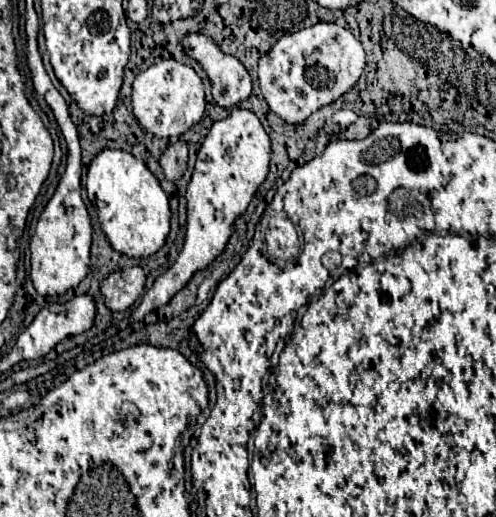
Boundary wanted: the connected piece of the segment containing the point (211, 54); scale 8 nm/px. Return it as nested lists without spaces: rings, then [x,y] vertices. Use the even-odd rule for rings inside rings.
[[[191,32],[191,34],[187,34],[187,36],[181,38],[181,48],[183,48],[183,52],[185,52],[189,58],[193,58],[195,62],[199,62],[201,68],[205,70],[205,74],[207,74],[207,78],[209,78],[209,82],[211,82],[211,96],[213,96],[213,100],[215,100],[219,106],[223,106],[223,108],[233,108],[233,106],[237,106],[239,102],[243,102],[243,100],[249,98],[249,94],[251,94],[251,76],[249,76],[249,72],[245,70],[245,66],[243,66],[237,58],[225,54],[225,52],[213,42],[211,36],[205,36],[203,32]]]

